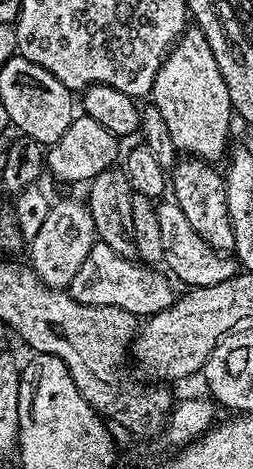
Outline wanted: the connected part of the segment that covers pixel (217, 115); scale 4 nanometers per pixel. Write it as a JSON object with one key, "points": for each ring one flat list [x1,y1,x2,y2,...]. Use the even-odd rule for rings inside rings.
{"points":[[186,29,185,33,173,43,169,53,165,55,165,63,161,65,155,76,151,102,162,113,164,123,171,132,171,139,182,155,213,164,218,161,216,158,221,153,222,155,226,153,230,145,229,121,234,121,235,118,233,105,231,96,227,92,227,84,223,84,223,72,219,72,219,64,215,64,215,52,211,52,211,44,207,44,201,30]]}

